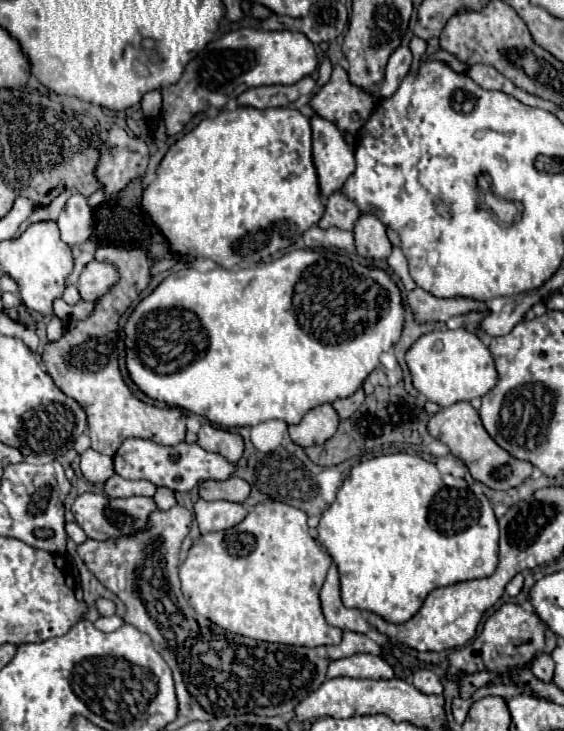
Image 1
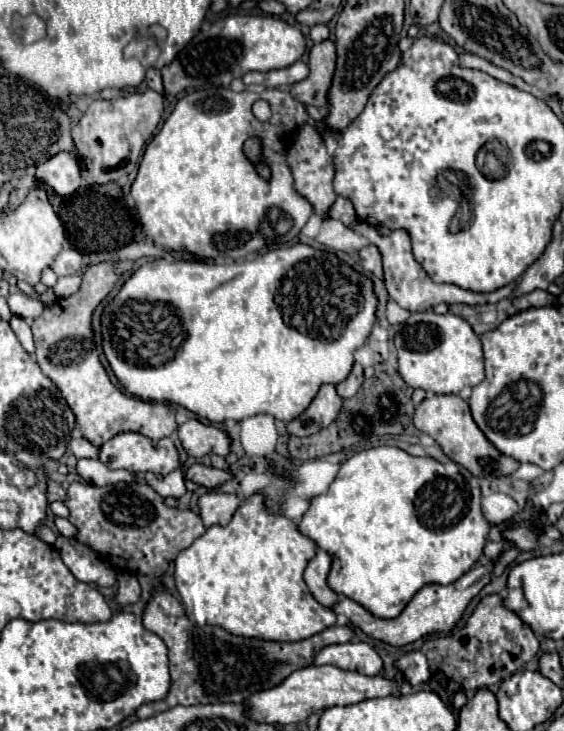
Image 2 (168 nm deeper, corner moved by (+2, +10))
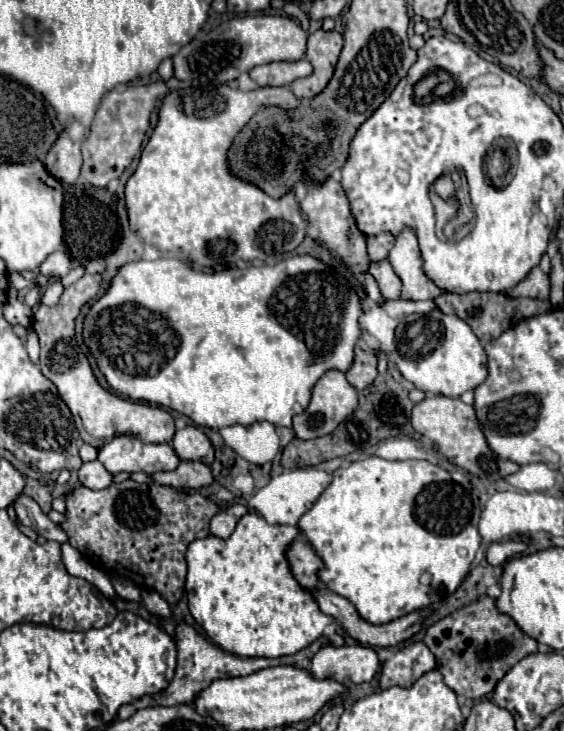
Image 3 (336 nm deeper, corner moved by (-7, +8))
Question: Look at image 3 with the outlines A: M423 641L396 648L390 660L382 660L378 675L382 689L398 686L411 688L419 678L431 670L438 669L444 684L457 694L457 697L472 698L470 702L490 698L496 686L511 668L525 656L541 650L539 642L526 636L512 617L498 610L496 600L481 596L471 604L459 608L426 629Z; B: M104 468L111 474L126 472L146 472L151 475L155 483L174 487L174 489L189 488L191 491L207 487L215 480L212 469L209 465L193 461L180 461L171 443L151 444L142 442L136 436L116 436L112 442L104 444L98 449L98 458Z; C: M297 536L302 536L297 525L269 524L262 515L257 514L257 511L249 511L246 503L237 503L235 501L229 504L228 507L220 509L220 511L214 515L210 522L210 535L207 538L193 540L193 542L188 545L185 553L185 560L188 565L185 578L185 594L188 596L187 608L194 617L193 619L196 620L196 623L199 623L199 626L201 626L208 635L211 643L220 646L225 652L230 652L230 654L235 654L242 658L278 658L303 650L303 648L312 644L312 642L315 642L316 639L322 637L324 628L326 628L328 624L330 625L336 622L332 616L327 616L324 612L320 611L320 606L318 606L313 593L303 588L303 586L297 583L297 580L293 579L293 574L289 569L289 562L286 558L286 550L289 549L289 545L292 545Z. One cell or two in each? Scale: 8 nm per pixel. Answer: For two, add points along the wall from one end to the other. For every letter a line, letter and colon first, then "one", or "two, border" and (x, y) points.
A: two, border (423, 640), (423, 643), (434, 656), (437, 668)
B: two, border (181, 461), (172, 471), (156, 471), (151, 475)
C: two, border (249, 511), (237, 522), (232, 533), (226, 538), (210, 535)

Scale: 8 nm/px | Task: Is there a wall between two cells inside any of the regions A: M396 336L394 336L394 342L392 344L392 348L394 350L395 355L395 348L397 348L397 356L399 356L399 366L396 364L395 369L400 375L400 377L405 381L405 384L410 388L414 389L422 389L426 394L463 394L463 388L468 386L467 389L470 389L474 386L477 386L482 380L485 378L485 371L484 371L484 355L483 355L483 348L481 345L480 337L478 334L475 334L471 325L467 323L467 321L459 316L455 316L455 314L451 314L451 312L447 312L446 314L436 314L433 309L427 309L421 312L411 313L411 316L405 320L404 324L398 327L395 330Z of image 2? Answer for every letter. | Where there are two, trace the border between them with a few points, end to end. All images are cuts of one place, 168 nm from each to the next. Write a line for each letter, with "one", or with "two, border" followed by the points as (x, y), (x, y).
A: one

